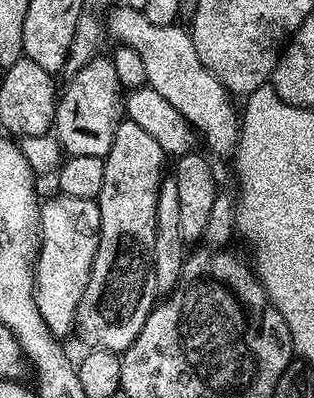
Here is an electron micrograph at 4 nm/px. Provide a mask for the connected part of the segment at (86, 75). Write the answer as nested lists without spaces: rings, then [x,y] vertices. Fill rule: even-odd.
[[[96,58],[84,66],[84,70],[77,72],[75,76],[69,77],[66,93],[58,96],[58,107],[54,110],[53,135],[56,137],[61,151],[71,156],[80,154],[92,154],[105,158],[110,152],[114,141],[114,131],[124,116],[124,89],[118,83],[116,70],[108,58]]]

